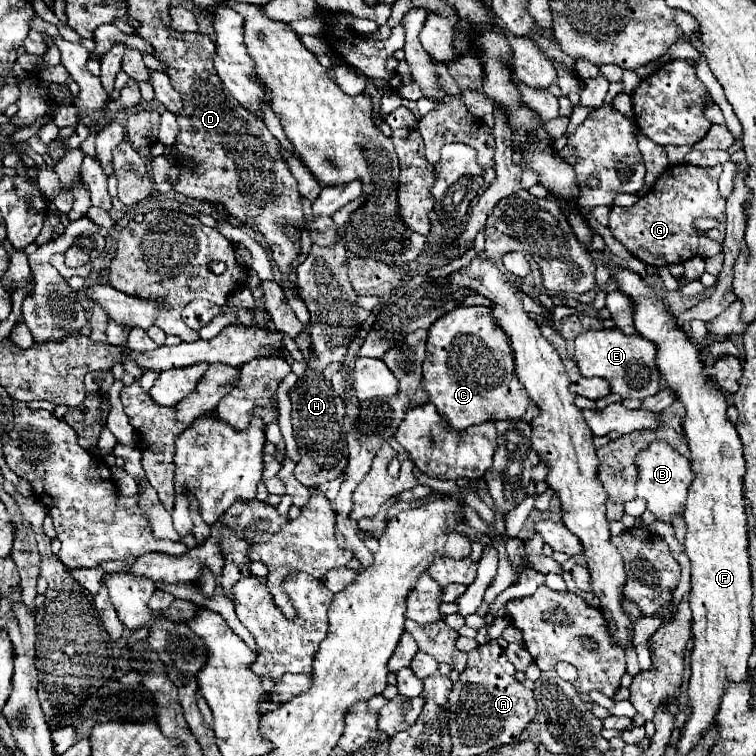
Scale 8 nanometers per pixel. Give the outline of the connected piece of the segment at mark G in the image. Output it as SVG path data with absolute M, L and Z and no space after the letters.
M677 165L671 167L653 189L643 195L631 207L613 207L609 215L609 229L637 259L647 265L661 267L673 263L685 263L697 255L697 229L695 221L701 217L711 217L719 221L719 227L709 229L705 235L721 241L725 237L725 201L717 191L717 179L721 175L721 165L715 167L695 167L695 165Z

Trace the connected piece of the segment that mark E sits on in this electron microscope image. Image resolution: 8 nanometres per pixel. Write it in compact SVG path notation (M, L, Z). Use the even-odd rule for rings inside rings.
M601 329L585 331L575 339L573 361L583 377L603 377L611 385L611 393L625 399L645 399L657 395L661 389L659 371L655 367L657 347L655 343L643 339L641 335L625 335L621 329Z

